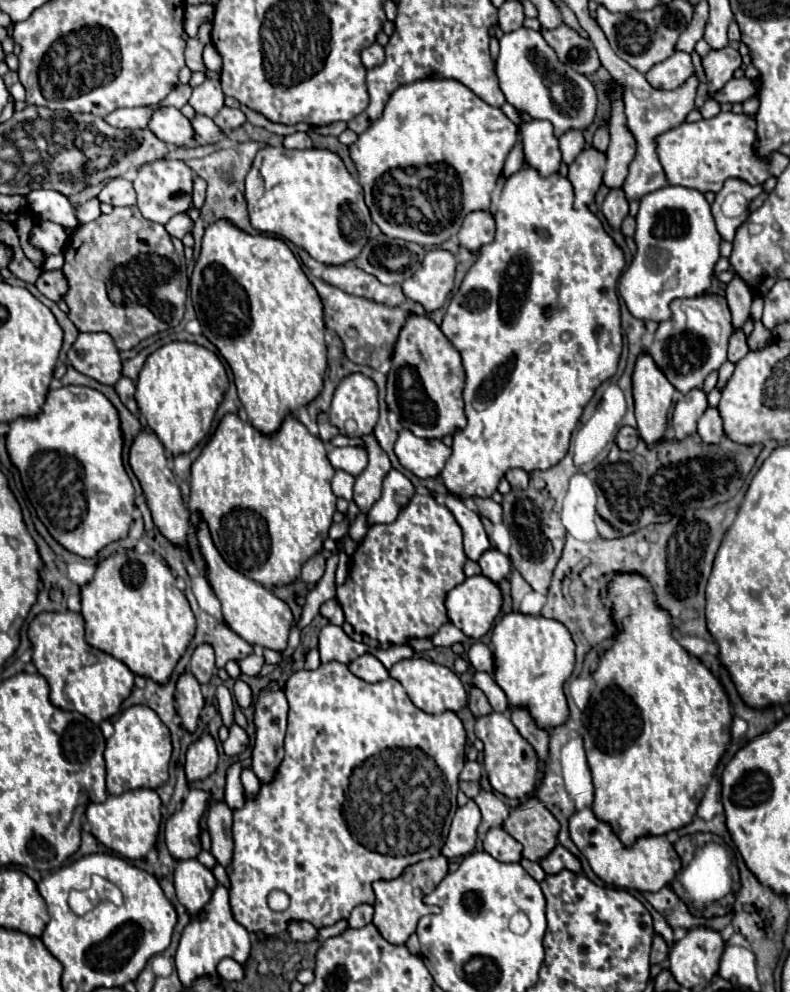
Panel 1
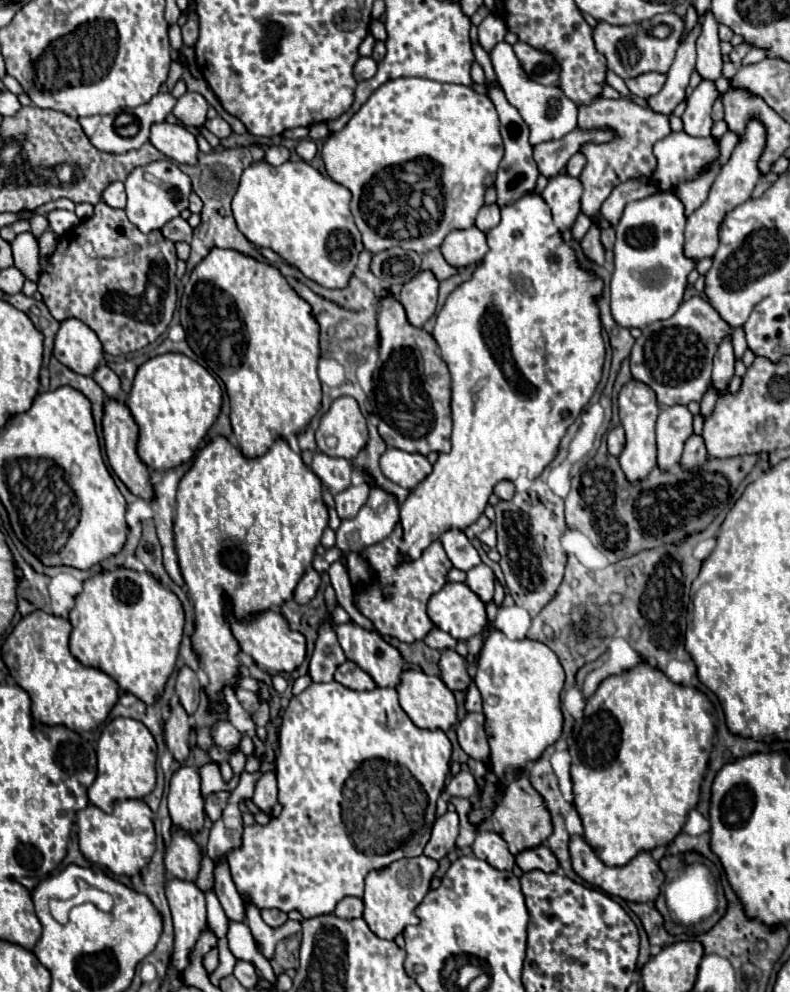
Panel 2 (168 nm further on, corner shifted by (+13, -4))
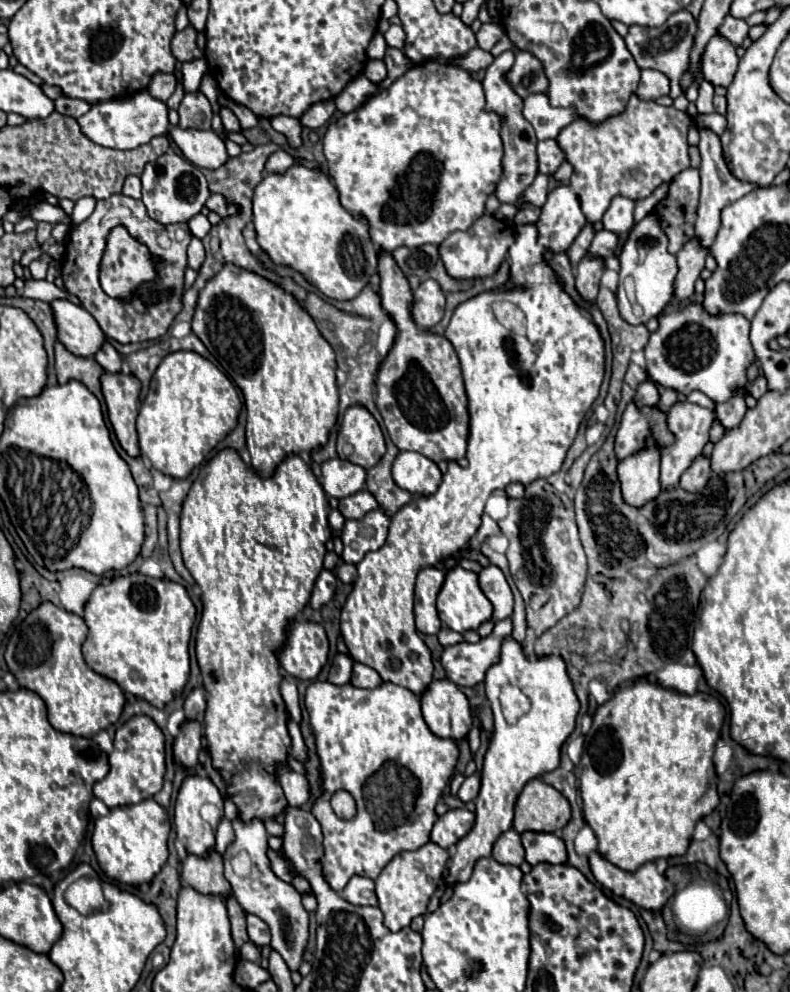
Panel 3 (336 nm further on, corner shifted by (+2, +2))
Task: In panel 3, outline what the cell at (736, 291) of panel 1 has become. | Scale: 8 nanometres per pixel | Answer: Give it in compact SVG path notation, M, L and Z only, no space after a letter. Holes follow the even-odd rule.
M744 387L736 389L734 395L716 405L716 417L722 421L724 427L736 427L742 421L742 415L746 413L746 403L744 403Z

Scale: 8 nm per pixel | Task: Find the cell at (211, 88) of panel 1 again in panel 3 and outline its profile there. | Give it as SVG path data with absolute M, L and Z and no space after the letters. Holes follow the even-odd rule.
M200 91L186 93L180 107L180 127L188 129L210 129L212 127L212 105L208 97Z

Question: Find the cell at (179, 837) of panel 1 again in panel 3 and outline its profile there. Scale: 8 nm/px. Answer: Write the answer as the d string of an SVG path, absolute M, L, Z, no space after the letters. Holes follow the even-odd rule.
M210 849L204 857L188 855L182 861L182 881L202 893L216 893L222 897L232 893L230 883L222 875L222 857L216 849Z

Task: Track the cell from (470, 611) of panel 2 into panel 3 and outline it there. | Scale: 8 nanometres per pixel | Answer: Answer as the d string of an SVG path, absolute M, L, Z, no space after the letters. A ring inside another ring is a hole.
M462 567L448 571L438 593L438 615L444 625L458 633L476 631L492 619L492 603L478 587L478 575Z

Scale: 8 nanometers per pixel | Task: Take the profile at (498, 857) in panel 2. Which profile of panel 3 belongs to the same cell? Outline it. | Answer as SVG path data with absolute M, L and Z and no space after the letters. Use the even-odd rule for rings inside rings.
M514 829L504 831L494 843L492 857L504 865L522 865L524 863L524 851L522 851L520 835Z

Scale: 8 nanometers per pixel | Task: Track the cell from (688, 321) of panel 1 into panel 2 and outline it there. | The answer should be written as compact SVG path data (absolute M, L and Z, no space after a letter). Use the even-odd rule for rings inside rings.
M691 297L679 305L675 315L671 315L667 321L655 321L647 325L641 333L641 337L635 341L631 349L631 375L633 379L649 385L657 401L661 405L687 405L689 401L701 401L701 397L707 393L709 383L711 383L711 367L713 367L713 355L715 349L719 347L719 341L723 337L729 337L733 333L733 327L719 317L719 313L709 305L707 299L703 297Z

